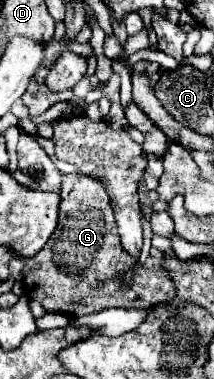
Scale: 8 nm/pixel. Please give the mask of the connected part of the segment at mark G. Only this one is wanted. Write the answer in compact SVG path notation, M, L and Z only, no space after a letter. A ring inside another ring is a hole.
M76 173L64 175L60 197L58 229L36 257L26 259L22 271L28 297L36 299L46 311L60 311L70 317L96 313L108 307L148 309L156 303L170 303L176 297L174 281L162 267L164 253L160 249L152 247L148 261L140 267L136 259L122 251L110 197L100 180ZM130 267L136 269L134 279L120 281L118 273Z

